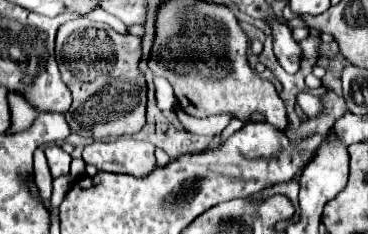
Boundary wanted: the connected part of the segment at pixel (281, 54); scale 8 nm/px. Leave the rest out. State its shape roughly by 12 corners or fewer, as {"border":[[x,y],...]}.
{"border":[[267,21],[273,29],[273,53],[287,73],[297,73],[303,49],[289,27]]}

